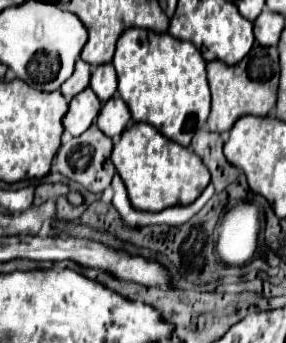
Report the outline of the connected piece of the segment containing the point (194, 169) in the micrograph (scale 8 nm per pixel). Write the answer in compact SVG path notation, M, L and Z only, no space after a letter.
M133 123L123 131L119 143L113 147L111 161L127 187L131 205L139 211L163 211L173 205L189 205L211 179L207 167L191 149L175 145L145 123Z

